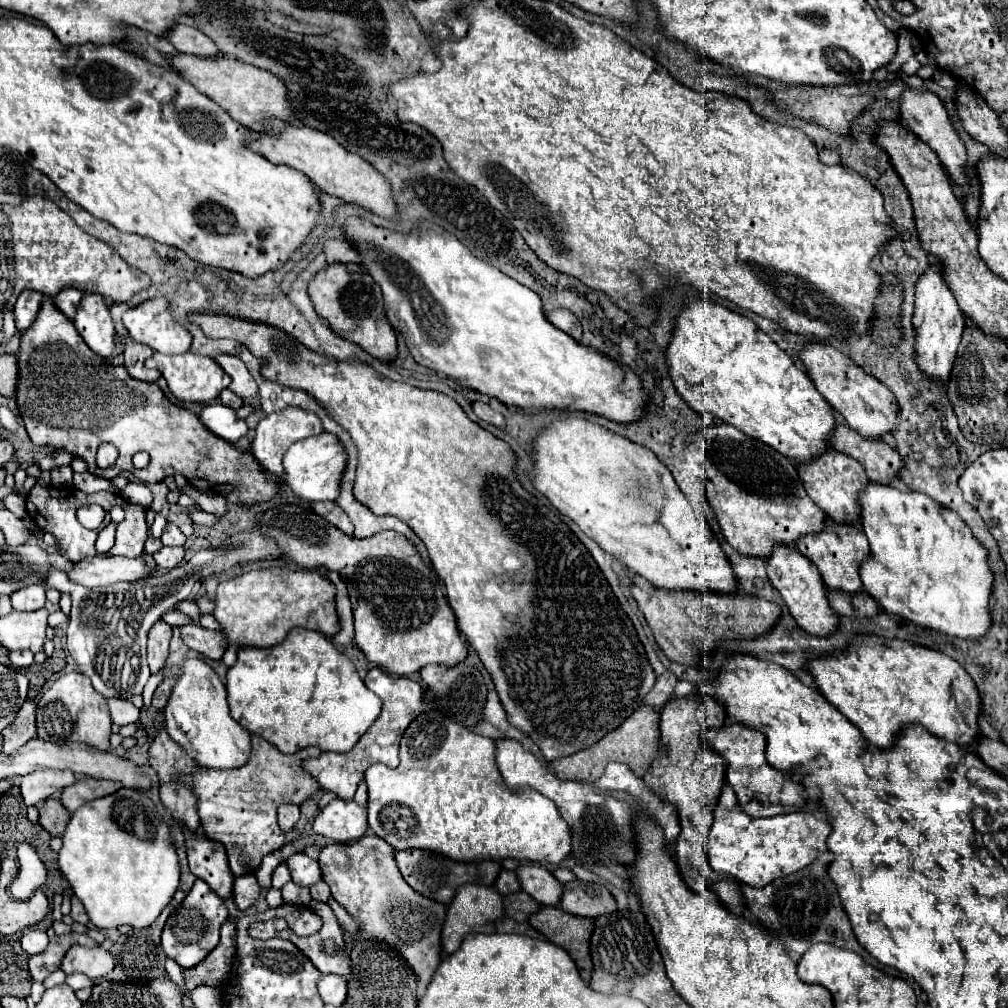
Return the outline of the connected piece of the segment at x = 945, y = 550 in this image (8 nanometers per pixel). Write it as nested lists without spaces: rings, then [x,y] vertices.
[[[869,482],[865,492],[859,496],[861,500],[861,506],[863,506],[863,512],[861,512],[861,522],[863,522],[863,532],[867,534],[869,538],[869,546],[871,546],[871,556],[863,562],[861,566],[861,580],[863,580],[863,586],[865,586],[865,592],[887,612],[887,614],[893,614],[893,616],[901,616],[921,628],[929,628],[929,630],[935,630],[935,632],[943,632],[947,636],[953,636],[953,638],[971,638],[971,640],[981,640],[987,636],[987,632],[991,630],[993,626],[993,618],[991,618],[991,598],[993,598],[993,572],[989,568],[989,562],[987,562],[987,550],[975,540],[975,536],[971,534],[969,526],[949,508],[937,508],[937,504],[933,504],[933,500],[929,500],[927,496],[921,496],[921,494],[915,494],[915,492],[903,492],[899,488],[893,488],[893,486],[883,486],[883,484],[875,484],[875,482]]]

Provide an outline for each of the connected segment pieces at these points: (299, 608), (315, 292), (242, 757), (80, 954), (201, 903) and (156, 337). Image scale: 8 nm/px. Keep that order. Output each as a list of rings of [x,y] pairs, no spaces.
[[[251,570],[219,584],[213,616],[223,626],[229,644],[269,648],[281,644],[287,632],[299,626],[317,630],[329,638],[337,634],[341,630],[341,624],[335,610],[335,598],[335,584],[327,580],[319,570]]]
[[[329,264],[325,270],[317,272],[317,276],[311,280],[309,296],[313,300],[317,314],[329,322],[335,334],[349,338],[349,342],[361,346],[377,360],[389,362],[397,358],[397,336],[385,316],[381,288],[369,276],[369,272],[363,272],[359,264]]]
[[[191,658],[179,664],[179,680],[165,706],[165,728],[201,768],[229,770],[249,760],[251,734],[229,716],[225,686],[203,660]]]
[[[79,944],[69,948],[69,952],[65,954],[63,964],[61,964],[65,974],[79,972],[79,974],[89,976],[91,980],[105,978],[113,970],[113,966],[115,966],[113,956],[107,950],[103,950],[101,946],[87,948],[87,946],[79,946]]]
[[[197,880],[191,892],[185,896],[183,904],[177,910],[177,920],[169,920],[161,934],[161,948],[163,952],[173,958],[181,968],[189,968],[199,964],[219,942],[219,928],[229,918],[223,900],[215,896],[215,892],[203,882]]]
[[[151,298],[127,310],[123,324],[133,340],[151,346],[155,352],[181,354],[191,346],[189,330],[175,322],[165,298]]]

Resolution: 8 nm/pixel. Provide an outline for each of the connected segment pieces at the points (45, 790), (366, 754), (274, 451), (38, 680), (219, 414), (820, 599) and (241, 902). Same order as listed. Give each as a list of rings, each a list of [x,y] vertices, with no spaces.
[[[37,770],[21,780],[21,794],[27,806],[35,806],[41,800],[61,792],[63,788],[75,782],[75,774],[71,770]]]
[[[381,668],[369,670],[365,678],[365,686],[375,692],[383,700],[383,710],[379,718],[371,724],[371,728],[363,734],[363,738],[355,744],[355,748],[347,754],[335,754],[335,752],[323,752],[319,758],[309,758],[303,762],[303,770],[311,774],[323,790],[335,792],[343,800],[353,800],[357,784],[363,780],[365,770],[375,764],[383,762],[389,768],[399,766],[399,740],[407,726],[421,714],[423,710],[423,688],[419,682],[405,678],[405,676],[391,676],[383,672]]]
[[[289,406],[289,408],[285,408],[285,410],[267,414],[267,416],[259,422],[257,432],[255,432],[255,438],[253,438],[253,442],[251,442],[251,452],[253,452],[253,456],[259,460],[259,464],[261,464],[267,472],[271,472],[271,474],[275,474],[275,476],[283,476],[283,474],[285,474],[285,470],[283,470],[283,454],[285,454],[285,450],[287,450],[291,444],[295,444],[295,442],[299,442],[299,440],[303,440],[303,438],[307,438],[307,436],[321,434],[321,432],[323,432],[323,424],[321,424],[319,416],[315,416],[313,412],[303,410],[303,408],[299,408],[299,406]]]
[[[47,658],[43,664],[31,664],[29,668],[15,668],[19,672],[23,672],[25,676],[29,676],[29,690],[31,690],[31,698],[35,700],[37,694],[41,692],[43,684],[59,670],[65,668],[65,660],[61,658]]]
[[[209,404],[199,414],[201,422],[217,436],[221,436],[227,442],[237,442],[241,436],[247,434],[247,422],[237,418],[235,410],[223,406],[223,404]]]
[[[777,546],[773,556],[767,560],[767,574],[769,574],[773,588],[779,590],[781,598],[789,606],[789,612],[793,614],[797,624],[807,634],[825,638],[825,636],[831,636],[833,632],[837,632],[839,616],[829,606],[821,572],[817,570],[817,566],[813,562],[809,562],[803,554],[799,554],[799,550],[795,550],[795,548],[791,550],[789,546]]]
[[[253,874],[235,878],[235,884],[233,884],[233,900],[235,900],[237,908],[245,910],[245,908],[253,906],[255,900],[257,900],[257,896],[259,896],[259,892],[261,892],[261,888],[259,888],[257,878]]]

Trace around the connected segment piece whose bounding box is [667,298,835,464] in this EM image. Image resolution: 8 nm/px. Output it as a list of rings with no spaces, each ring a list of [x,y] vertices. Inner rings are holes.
[[[701,298],[689,300],[687,308],[677,318],[677,326],[667,348],[669,372],[681,398],[695,410],[713,414],[725,424],[735,426],[743,434],[765,442],[787,458],[799,464],[817,460],[829,450],[829,434],[835,430],[831,404],[819,394],[813,380],[797,368],[795,360],[785,354],[763,330],[749,318],[735,314],[719,304],[709,304]]]

